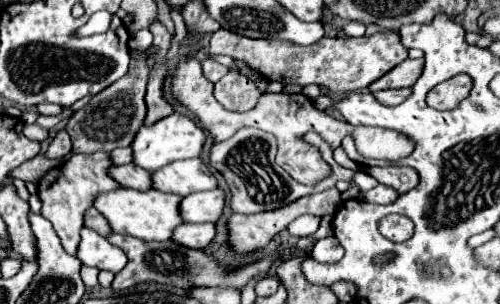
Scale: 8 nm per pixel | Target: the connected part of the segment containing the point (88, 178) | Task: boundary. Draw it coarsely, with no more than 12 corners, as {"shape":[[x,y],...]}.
{"shape":[[75,153],[37,185],[41,215],[75,255],[93,195],[117,189],[109,155]]}

